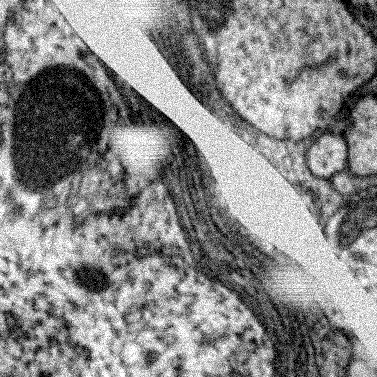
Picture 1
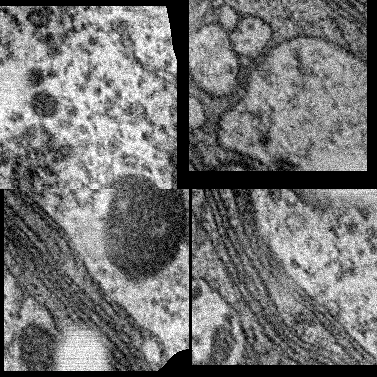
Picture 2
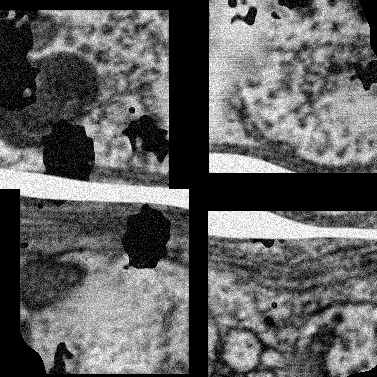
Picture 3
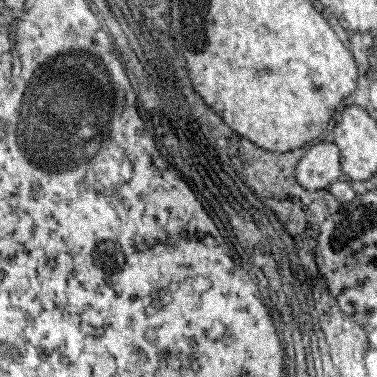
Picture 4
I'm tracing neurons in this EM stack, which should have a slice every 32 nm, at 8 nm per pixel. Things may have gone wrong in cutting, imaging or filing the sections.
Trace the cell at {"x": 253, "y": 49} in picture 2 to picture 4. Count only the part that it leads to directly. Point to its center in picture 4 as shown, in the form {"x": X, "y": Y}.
{"x": 320, "y": 168}

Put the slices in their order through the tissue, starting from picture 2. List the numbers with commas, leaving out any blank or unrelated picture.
2, 3, 1, 4

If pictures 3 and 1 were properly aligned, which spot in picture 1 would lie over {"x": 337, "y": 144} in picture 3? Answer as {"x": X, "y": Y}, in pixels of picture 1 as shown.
{"x": 231, "y": 314}

